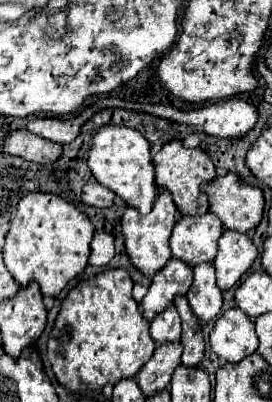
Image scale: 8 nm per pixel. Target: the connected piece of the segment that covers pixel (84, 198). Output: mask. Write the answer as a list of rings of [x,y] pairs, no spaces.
[[[91,178],[85,186],[83,186],[83,194],[81,194],[81,202],[87,206],[95,206],[95,208],[109,208],[113,204],[115,194],[111,190],[107,190],[105,186],[101,186],[95,178]]]

